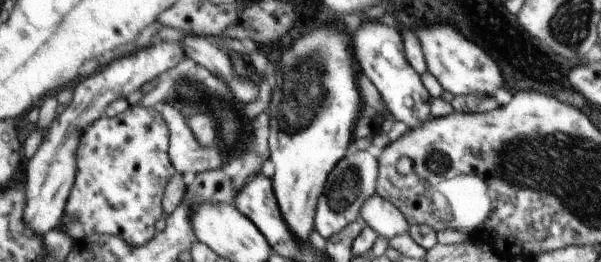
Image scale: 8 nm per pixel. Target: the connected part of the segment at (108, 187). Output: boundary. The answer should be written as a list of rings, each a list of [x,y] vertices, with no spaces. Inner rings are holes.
[[[129,106],[114,117],[101,117],[88,128],[87,142],[83,142],[79,150],[79,182],[75,182],[75,194],[71,194],[61,230],[67,231],[76,240],[83,240],[93,233],[112,234],[123,237],[133,246],[143,246],[157,234],[157,222],[166,212],[166,188],[171,179],[179,174],[170,159],[170,126],[158,106]]]

